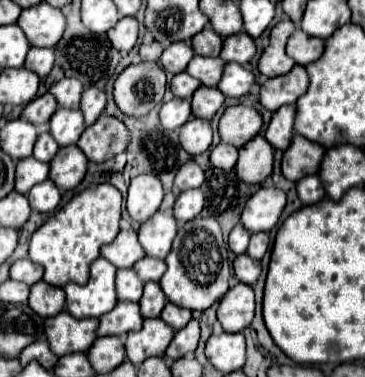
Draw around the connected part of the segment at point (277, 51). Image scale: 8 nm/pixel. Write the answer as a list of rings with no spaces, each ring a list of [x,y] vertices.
[[[283,19],[271,29],[269,45],[263,49],[263,55],[259,59],[259,71],[265,77],[279,77],[293,69],[295,61],[285,53],[285,45],[287,39],[295,33],[295,29],[297,27],[291,19]]]

